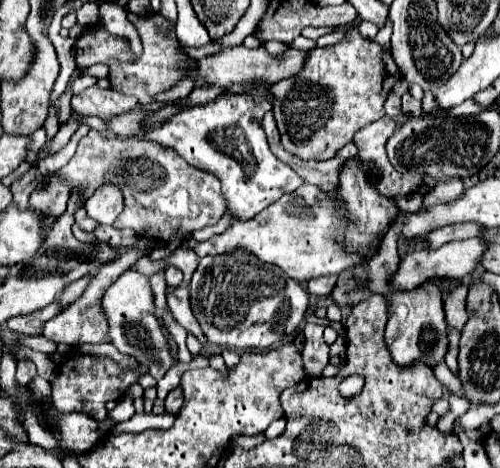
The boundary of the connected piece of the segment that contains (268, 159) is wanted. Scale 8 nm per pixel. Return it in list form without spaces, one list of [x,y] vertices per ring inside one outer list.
[[[217,97],[215,103],[183,109],[159,129],[143,133],[139,123],[145,117],[145,111],[155,111],[159,107],[161,105],[155,101],[151,105],[127,111],[119,117],[111,117],[105,137],[139,137],[147,141],[157,141],[175,149],[189,165],[215,173],[221,181],[221,191],[227,201],[227,213],[237,221],[249,221],[261,209],[277,201],[283,193],[295,191],[299,185],[303,185],[303,177],[283,165],[267,145],[267,135],[261,127],[263,115],[271,109],[267,101],[255,103],[251,97]]]

